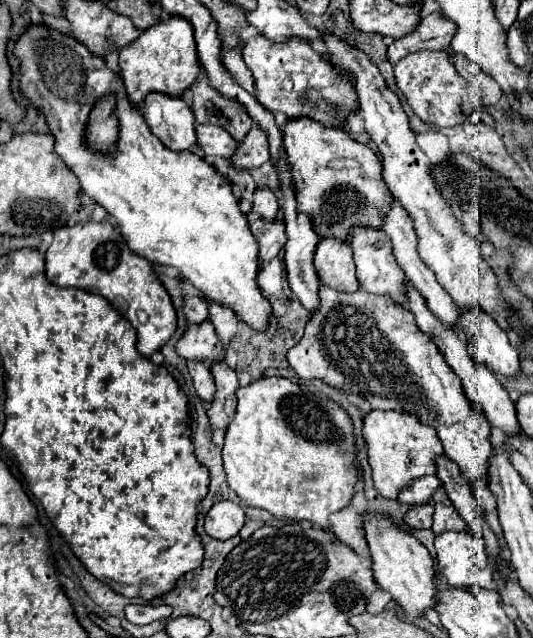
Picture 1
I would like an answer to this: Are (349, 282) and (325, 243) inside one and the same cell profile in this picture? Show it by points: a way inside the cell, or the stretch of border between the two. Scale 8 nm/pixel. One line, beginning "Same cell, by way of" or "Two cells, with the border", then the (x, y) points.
Same cell, by way of (337, 263)

